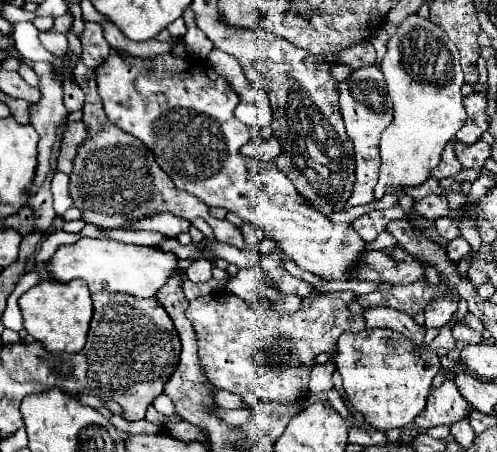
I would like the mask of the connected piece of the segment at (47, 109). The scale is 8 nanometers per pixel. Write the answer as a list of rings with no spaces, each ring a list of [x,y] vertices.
[[[36,61],[36,63],[32,63],[32,69],[36,71],[36,75],[40,77],[40,83],[38,83],[38,89],[40,89],[40,93],[42,93],[42,99],[38,101],[38,103],[34,103],[34,105],[30,105],[28,107],[28,111],[30,111],[30,123],[34,125],[34,129],[38,131],[38,135],[40,135],[40,143],[38,143],[38,179],[34,181],[34,191],[32,191],[32,195],[36,193],[36,189],[44,183],[44,179],[46,179],[46,173],[48,173],[48,165],[50,165],[50,151],[52,151],[52,145],[54,145],[54,141],[56,141],[56,127],[58,127],[58,123],[68,115],[66,113],[66,109],[64,109],[64,105],[62,105],[62,97],[64,97],[64,93],[62,93],[62,85],[60,85],[60,79],[56,77],[56,67],[52,65],[52,63],[46,63],[46,61]]]

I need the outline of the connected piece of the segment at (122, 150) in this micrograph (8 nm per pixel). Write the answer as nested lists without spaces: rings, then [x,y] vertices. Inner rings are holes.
[[[80,61],[74,69],[74,79],[80,85],[80,89],[86,93],[86,103],[84,103],[84,123],[88,129],[86,141],[78,145],[76,157],[74,157],[74,167],[70,173],[70,197],[74,199],[74,207],[82,211],[82,221],[88,225],[96,227],[106,227],[106,229],[118,229],[126,227],[132,223],[138,223],[144,217],[156,215],[156,213],[174,213],[182,219],[194,221],[196,217],[204,217],[208,225],[214,231],[214,237],[220,243],[234,245],[238,249],[244,249],[244,235],[240,229],[236,229],[232,223],[226,219],[214,219],[208,213],[208,205],[196,199],[194,195],[186,195],[184,191],[176,189],[176,185],[170,181],[170,177],[160,169],[156,163],[152,151],[144,147],[144,143],[122,129],[114,127],[104,113],[102,99],[96,91],[96,79],[94,71],[86,69],[84,63]]]

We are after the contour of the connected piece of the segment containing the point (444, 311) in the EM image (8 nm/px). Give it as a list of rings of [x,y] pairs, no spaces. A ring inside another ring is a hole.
[[[434,299],[434,301],[430,301],[428,305],[426,305],[426,311],[424,311],[424,315],[426,315],[426,327],[442,327],[442,325],[446,325],[446,323],[450,323],[452,319],[454,319],[454,315],[456,315],[456,309],[458,309],[458,303],[456,303],[456,299]]]

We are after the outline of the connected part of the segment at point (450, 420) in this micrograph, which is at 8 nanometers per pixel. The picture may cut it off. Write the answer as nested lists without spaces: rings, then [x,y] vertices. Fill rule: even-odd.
[[[444,381],[440,387],[432,387],[428,403],[422,415],[414,419],[414,425],[420,429],[430,429],[436,425],[454,425],[456,421],[466,419],[470,403],[460,395],[454,381]]]

